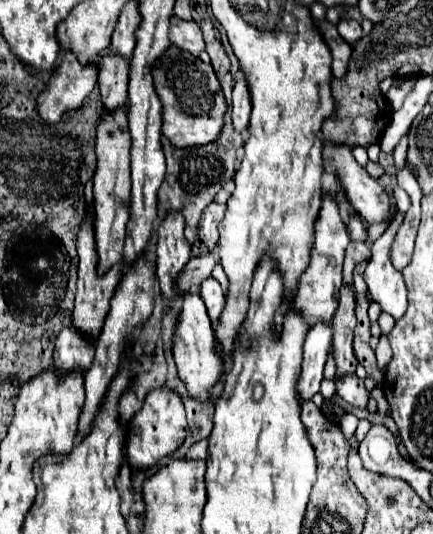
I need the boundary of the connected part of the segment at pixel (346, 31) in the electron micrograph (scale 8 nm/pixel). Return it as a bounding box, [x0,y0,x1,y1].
[338,20,362,44]

